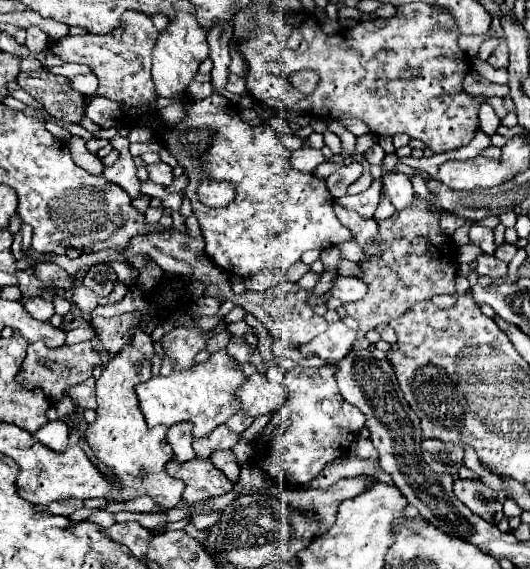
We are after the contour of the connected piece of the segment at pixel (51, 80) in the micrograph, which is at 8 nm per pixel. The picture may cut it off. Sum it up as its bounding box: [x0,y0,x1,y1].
[16,67,84,123]

